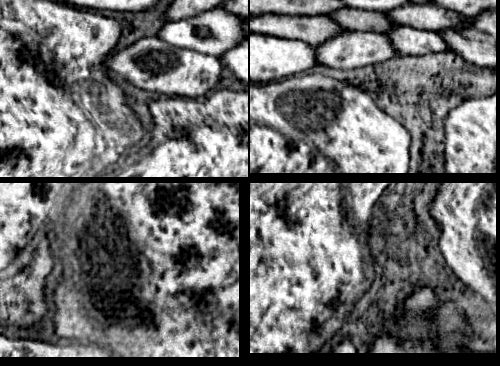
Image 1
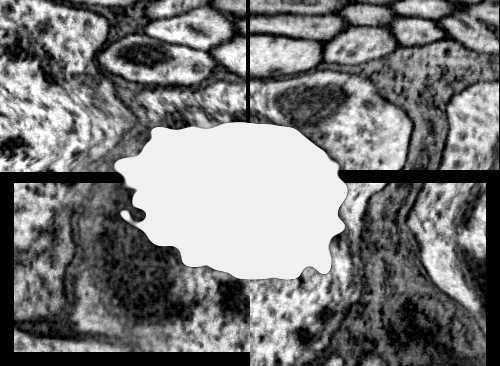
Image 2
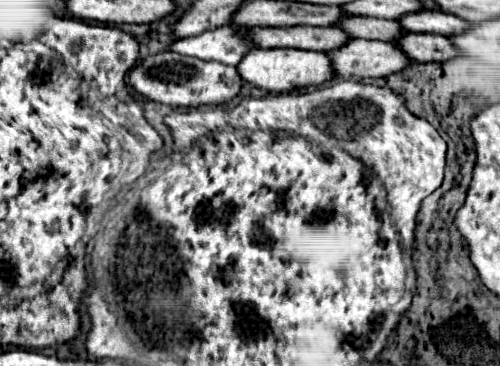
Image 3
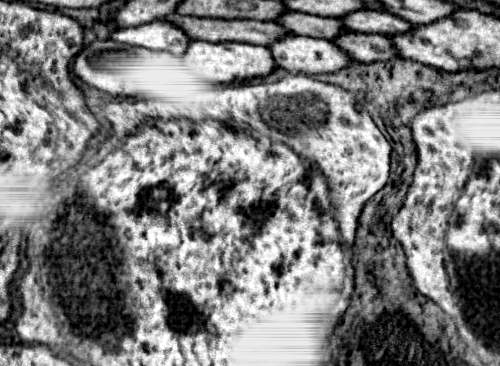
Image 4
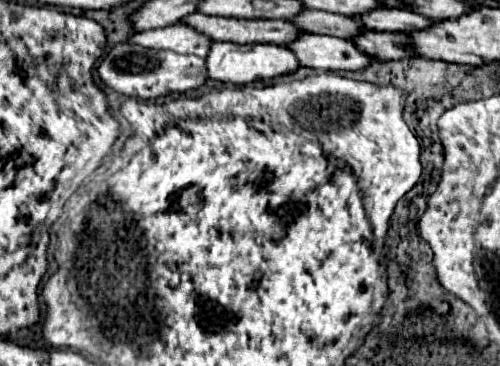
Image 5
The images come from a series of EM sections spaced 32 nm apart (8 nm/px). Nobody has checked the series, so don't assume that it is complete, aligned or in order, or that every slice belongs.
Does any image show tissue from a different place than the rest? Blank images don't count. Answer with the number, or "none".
none

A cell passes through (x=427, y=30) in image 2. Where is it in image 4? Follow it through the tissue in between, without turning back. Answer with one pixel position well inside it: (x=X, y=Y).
(x=364, y=48)

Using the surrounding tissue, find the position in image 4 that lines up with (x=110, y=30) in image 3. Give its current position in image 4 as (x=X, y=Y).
(x=60, y=16)

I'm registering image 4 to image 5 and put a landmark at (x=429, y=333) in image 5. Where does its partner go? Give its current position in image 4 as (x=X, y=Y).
(x=397, y=334)

